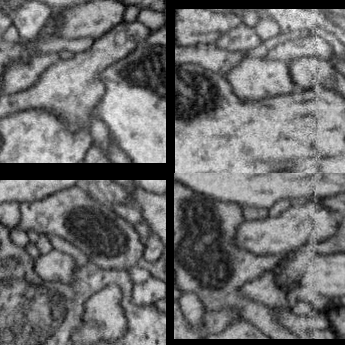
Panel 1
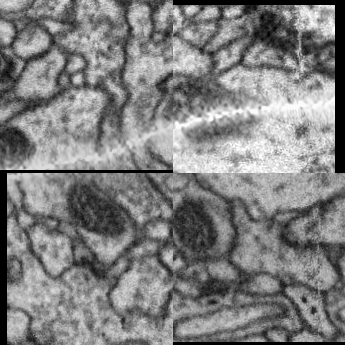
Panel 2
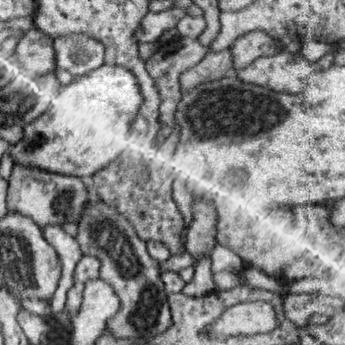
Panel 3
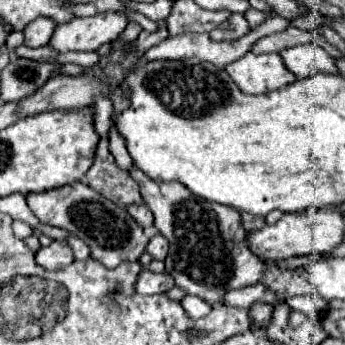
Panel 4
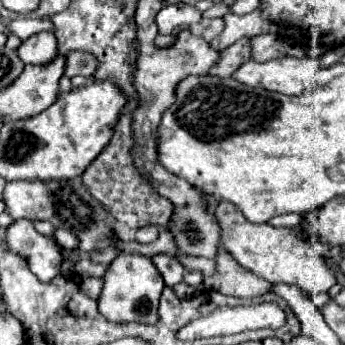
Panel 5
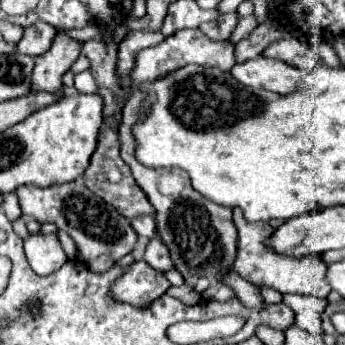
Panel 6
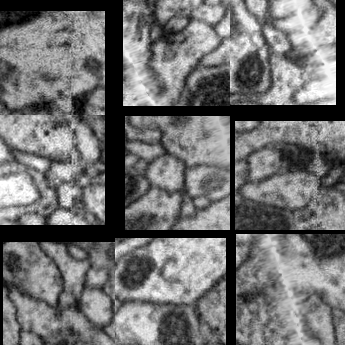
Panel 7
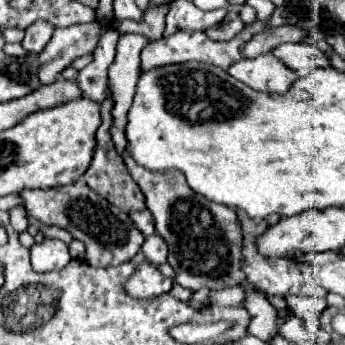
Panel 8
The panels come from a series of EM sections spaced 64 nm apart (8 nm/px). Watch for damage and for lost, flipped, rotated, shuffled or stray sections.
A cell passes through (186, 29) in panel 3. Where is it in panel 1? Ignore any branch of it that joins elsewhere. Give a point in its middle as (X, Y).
(237, 40)

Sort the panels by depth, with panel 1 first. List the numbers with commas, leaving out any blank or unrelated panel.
1, 4, 8, 6, 2, 5, 7, 3

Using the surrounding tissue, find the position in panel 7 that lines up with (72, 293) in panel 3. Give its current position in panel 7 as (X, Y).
(72, 307)

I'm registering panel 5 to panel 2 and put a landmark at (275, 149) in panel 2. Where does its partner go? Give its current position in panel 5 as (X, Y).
(281, 146)

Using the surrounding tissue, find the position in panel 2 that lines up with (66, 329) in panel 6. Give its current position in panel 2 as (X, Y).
(77, 328)

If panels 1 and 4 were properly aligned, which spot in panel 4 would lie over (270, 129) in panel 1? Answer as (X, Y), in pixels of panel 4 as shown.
(268, 121)

